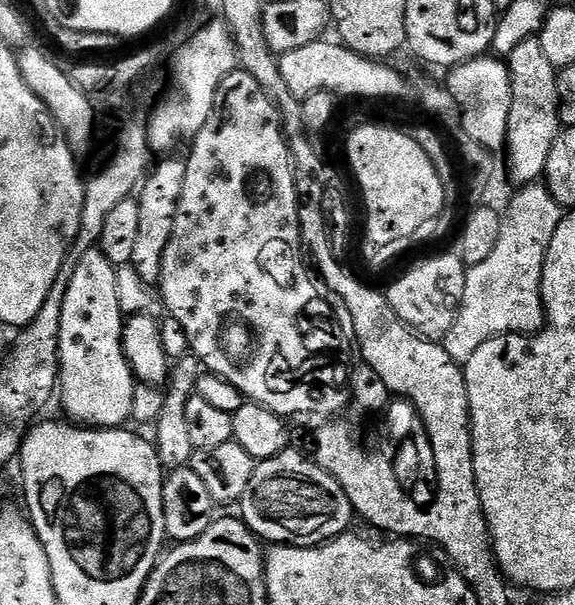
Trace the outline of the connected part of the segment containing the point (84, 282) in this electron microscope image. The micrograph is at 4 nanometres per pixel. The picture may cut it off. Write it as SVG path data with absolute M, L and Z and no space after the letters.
M93 248L78 260L74 276L66 292L66 304L62 304L62 332L60 333L60 381L58 402L64 405L67 417L73 423L85 422L91 428L120 428L137 409L138 379L124 351L124 324L126 315L118 304L118 280L116 267L106 260L103 250Z

